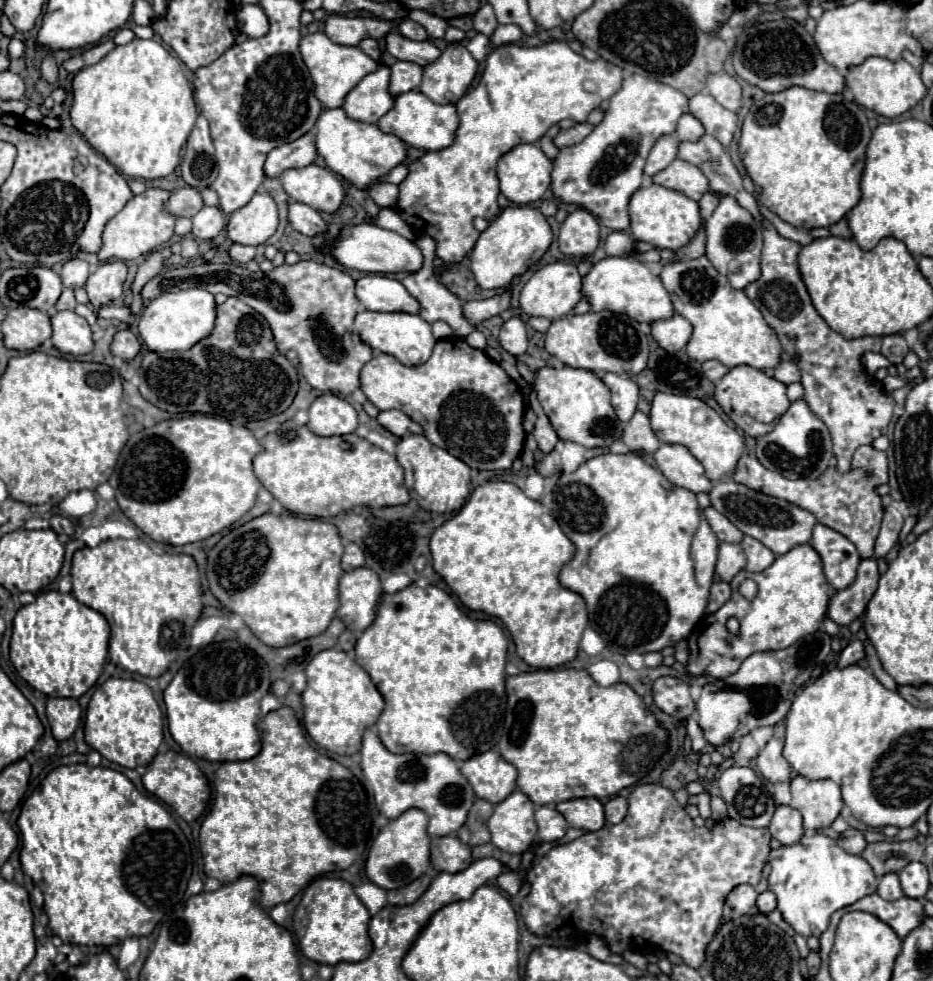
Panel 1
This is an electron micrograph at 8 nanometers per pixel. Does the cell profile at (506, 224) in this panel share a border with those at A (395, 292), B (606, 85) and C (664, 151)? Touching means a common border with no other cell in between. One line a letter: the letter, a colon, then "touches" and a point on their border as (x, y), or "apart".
A: apart
B: touches (473, 245)
C: apart

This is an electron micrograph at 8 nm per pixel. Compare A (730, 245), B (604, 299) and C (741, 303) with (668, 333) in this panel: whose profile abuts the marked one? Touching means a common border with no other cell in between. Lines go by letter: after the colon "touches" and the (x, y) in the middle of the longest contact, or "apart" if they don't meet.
A: apart
B: touches (663, 319)
C: touches (690, 326)

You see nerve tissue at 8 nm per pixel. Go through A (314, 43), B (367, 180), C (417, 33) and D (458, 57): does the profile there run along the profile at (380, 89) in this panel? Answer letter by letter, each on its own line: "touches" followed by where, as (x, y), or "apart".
A: touches (358, 83)
B: touches (356, 119)
C: apart
D: apart

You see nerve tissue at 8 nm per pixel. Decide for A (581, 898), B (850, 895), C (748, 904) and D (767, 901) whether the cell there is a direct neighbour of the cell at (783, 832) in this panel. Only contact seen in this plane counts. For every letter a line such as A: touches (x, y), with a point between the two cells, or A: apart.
A: touches (769, 832)
B: touches (795, 842)
C: apart
D: apart

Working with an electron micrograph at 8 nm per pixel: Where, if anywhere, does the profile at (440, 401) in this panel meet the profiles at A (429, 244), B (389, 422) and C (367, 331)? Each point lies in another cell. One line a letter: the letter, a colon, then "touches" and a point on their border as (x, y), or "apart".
A: touches (459, 337)
B: touches (406, 415)
C: touches (404, 363)

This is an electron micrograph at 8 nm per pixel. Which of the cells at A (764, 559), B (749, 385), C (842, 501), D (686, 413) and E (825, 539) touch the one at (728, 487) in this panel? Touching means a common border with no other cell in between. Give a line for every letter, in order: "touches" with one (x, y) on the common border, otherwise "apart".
A: touches (762, 543)
B: apart
C: touches (775, 497)
D: touches (721, 479)
E: touches (811, 532)

